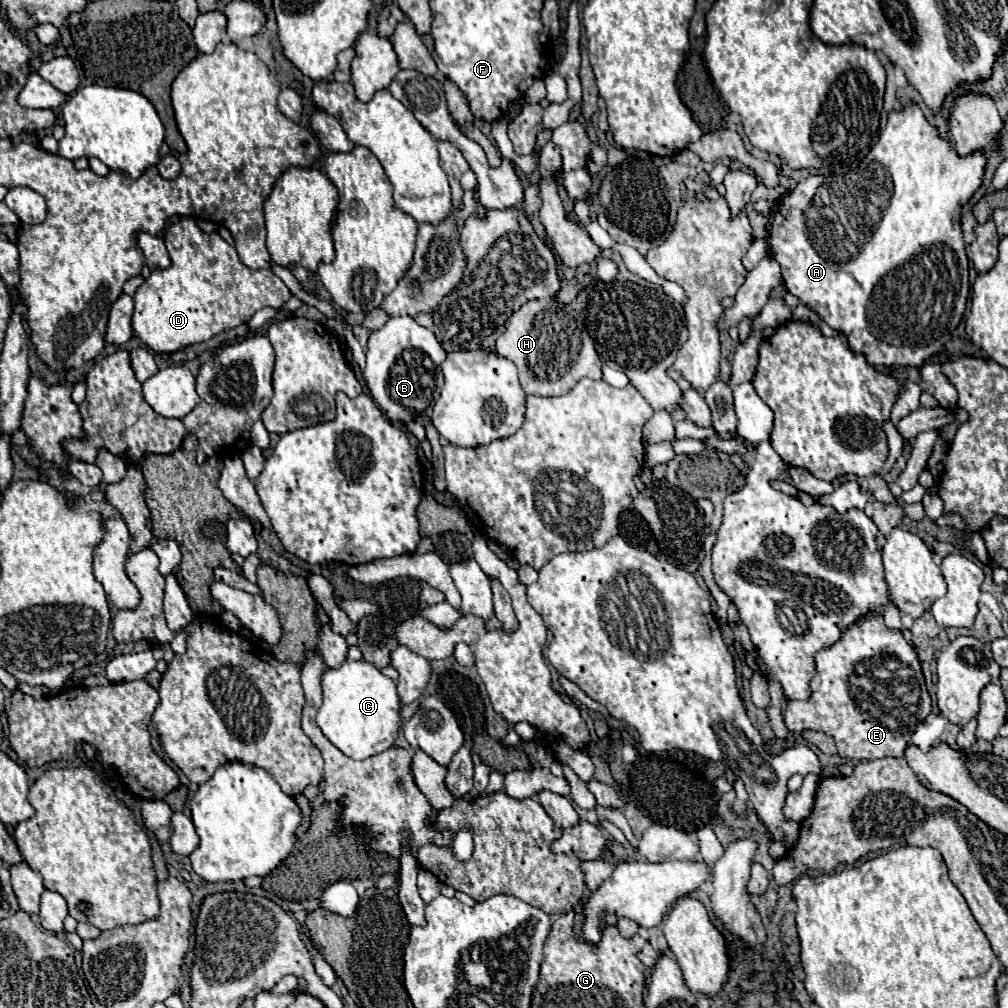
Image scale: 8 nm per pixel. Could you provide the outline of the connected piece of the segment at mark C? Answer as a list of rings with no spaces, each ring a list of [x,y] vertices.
[[[362,658],[344,660],[338,668],[326,668],[320,676],[320,684],[324,702],[318,710],[316,722],[322,734],[340,752],[362,760],[394,746],[400,728],[400,698],[394,680]]]

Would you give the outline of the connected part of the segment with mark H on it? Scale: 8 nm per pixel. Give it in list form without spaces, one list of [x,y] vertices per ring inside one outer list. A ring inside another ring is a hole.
[[[532,300],[526,302],[518,312],[514,312],[506,324],[506,332],[496,340],[496,352],[498,356],[508,358],[516,364],[524,392],[534,396],[562,396],[570,392],[572,386],[584,376],[592,380],[602,378],[602,370],[600,370],[602,360],[594,350],[588,330],[584,328],[584,320],[572,306],[558,304],[556,300]]]

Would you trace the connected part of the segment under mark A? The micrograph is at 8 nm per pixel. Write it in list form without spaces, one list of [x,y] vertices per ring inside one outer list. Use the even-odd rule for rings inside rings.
[[[910,104],[898,112],[890,112],[886,128],[882,130],[878,142],[870,148],[866,158],[860,162],[856,172],[850,172],[844,176],[840,174],[808,176],[774,206],[774,212],[770,218],[770,230],[768,230],[770,254],[776,258],[776,262],[782,268],[782,280],[786,290],[798,296],[800,302],[806,304],[810,310],[816,310],[830,328],[844,334],[848,340],[848,348],[856,354],[862,354],[870,366],[920,368],[926,362],[926,358],[936,356],[944,348],[944,344],[952,338],[952,332],[956,330],[956,326],[960,324],[964,316],[970,284],[968,284],[968,258],[966,258],[962,228],[960,228],[960,210],[972,198],[972,194],[980,188],[984,166],[986,166],[984,152],[974,152],[964,158],[956,156],[952,144],[938,136],[938,130],[928,124],[928,120],[924,118],[922,110],[916,104]]]

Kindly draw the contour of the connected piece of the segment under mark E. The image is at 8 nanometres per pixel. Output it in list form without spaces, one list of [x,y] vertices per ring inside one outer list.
[[[866,616],[862,622],[850,626],[844,636],[828,650],[816,654],[816,676],[810,682],[812,698],[806,702],[788,702],[784,722],[792,732],[820,730],[832,736],[836,754],[848,760],[876,760],[876,758],[900,758],[914,734],[914,728],[924,722],[928,712],[930,694],[924,684],[922,668],[916,650],[906,642],[902,632],[888,630],[882,616]]]

